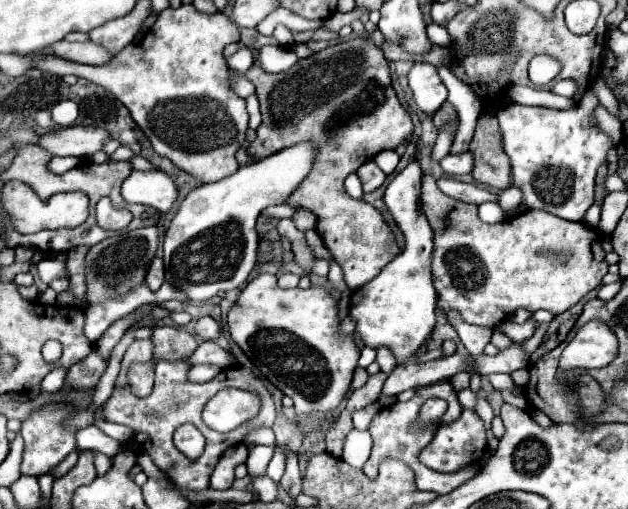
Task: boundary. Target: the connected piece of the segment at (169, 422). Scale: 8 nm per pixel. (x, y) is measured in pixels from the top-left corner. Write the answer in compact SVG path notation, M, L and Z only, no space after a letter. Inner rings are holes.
M141 339L141 341L133 341L129 345L129 349L125 351L123 359L121 359L121 373L115 381L115 389L113 389L113 395L109 397L109 401L103 405L103 419L105 421L111 421L111 423L121 423L121 425L127 425L133 429L133 437L129 443L133 443L133 451L135 453L147 453L153 463L161 469L161 471L167 471L169 469L169 477L173 479L175 485L183 487L183 489L191 489L191 491L201 491L201 489L207 489L209 487L209 477L219 461L219 457L223 455L223 451L227 447L233 447L237 443L241 443L243 435L255 427L271 427L273 421L275 421L275 405L273 405L273 399L269 395L269 391L263 387L263 383L253 377L251 371L243 369L243 367L237 367L237 369L223 369L215 379L207 381L207 383L195 383L189 379L189 369L191 369L191 361L189 357L185 359L175 359L175 361L167 361L167 359L159 359L157 361L157 381L155 381L155 387L153 387L153 393L145 399L137 399L135 395L129 393L127 389L127 381L125 381L125 373L127 373L127 367L133 363L133 361L151 361L155 359L153 357L153 341L151 339ZM225 387L235 387L235 389L251 389L253 393L257 393L261 397L261 409L259 409L259 415L253 417L251 421L239 425L235 431L229 431L229 433L219 433L219 431L213 431L211 427L207 427L201 419L201 411L205 407L205 403L215 395L219 393L221 389ZM153 411L155 415L149 417L147 413ZM183 423L193 423L207 439L207 445L205 445L205 453L197 459L197 461L189 461L183 453L179 453L179 449L173 445L173 431L183 425Z

